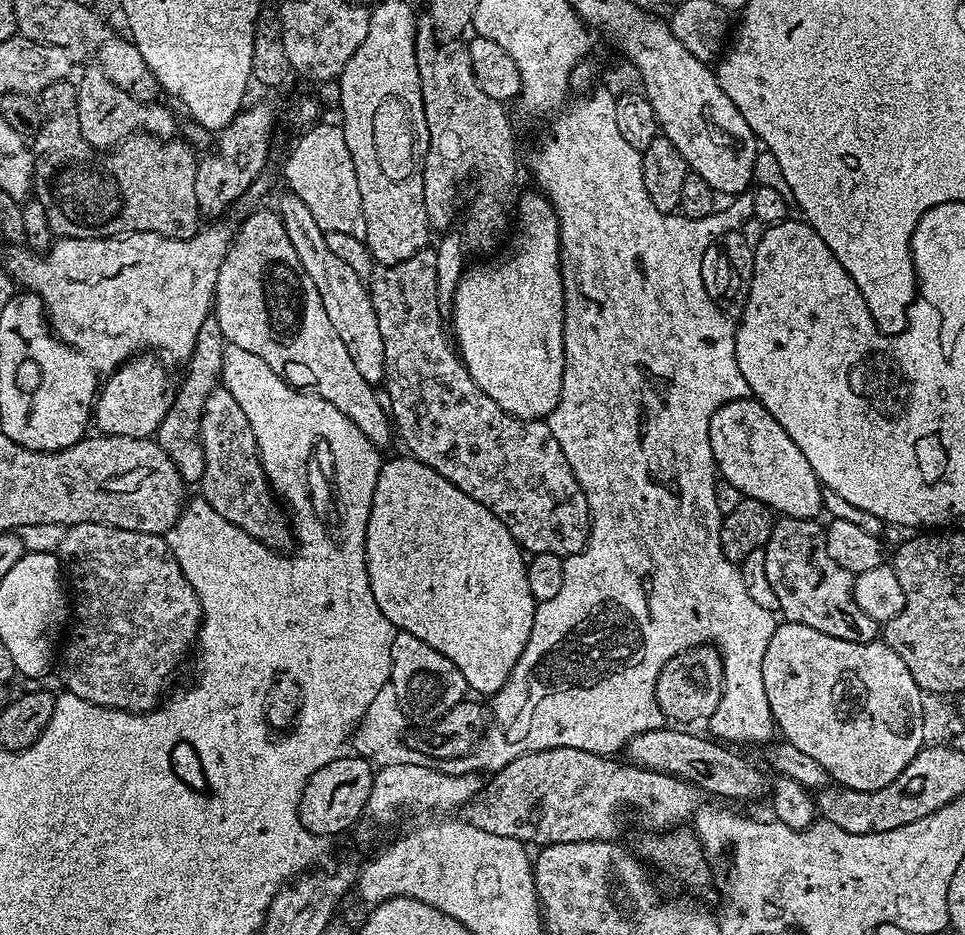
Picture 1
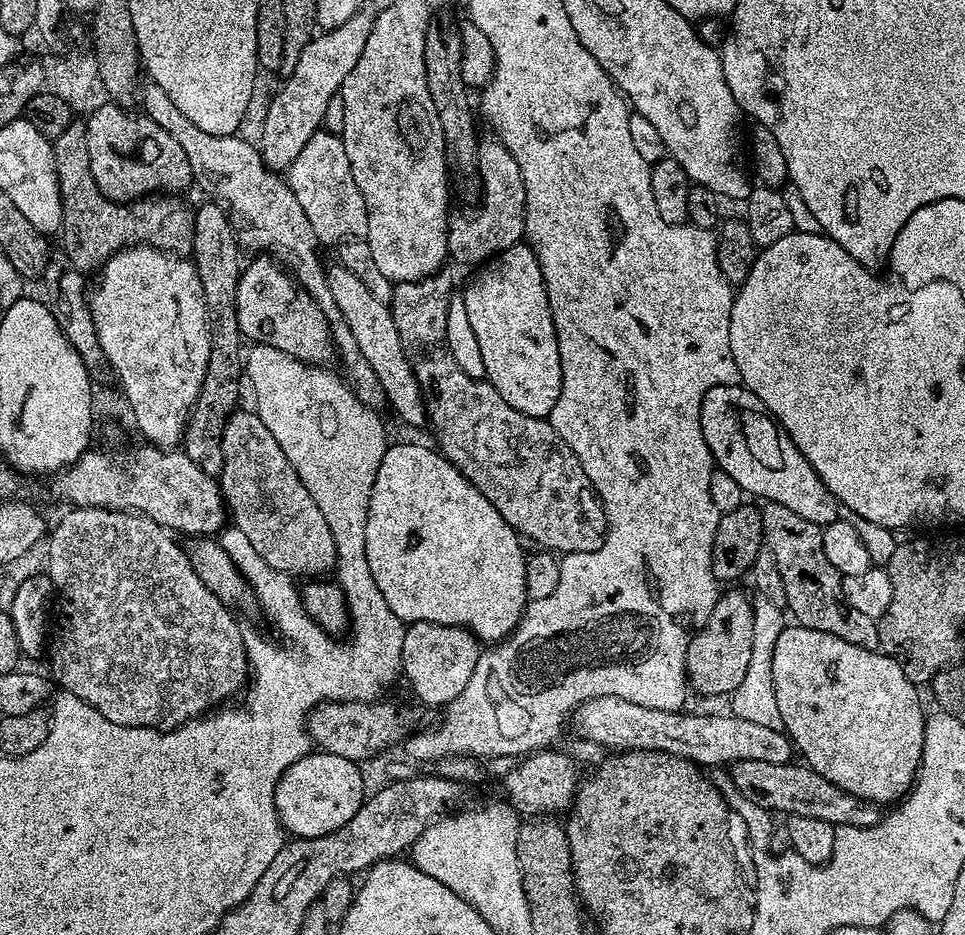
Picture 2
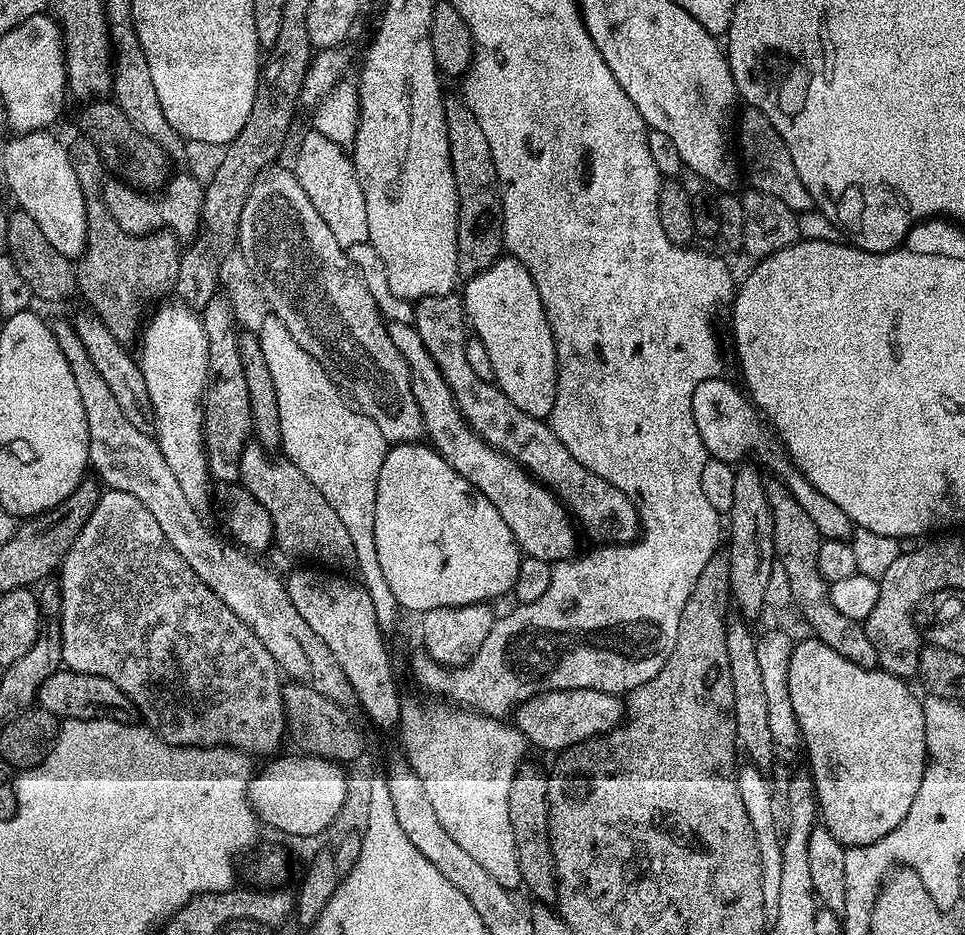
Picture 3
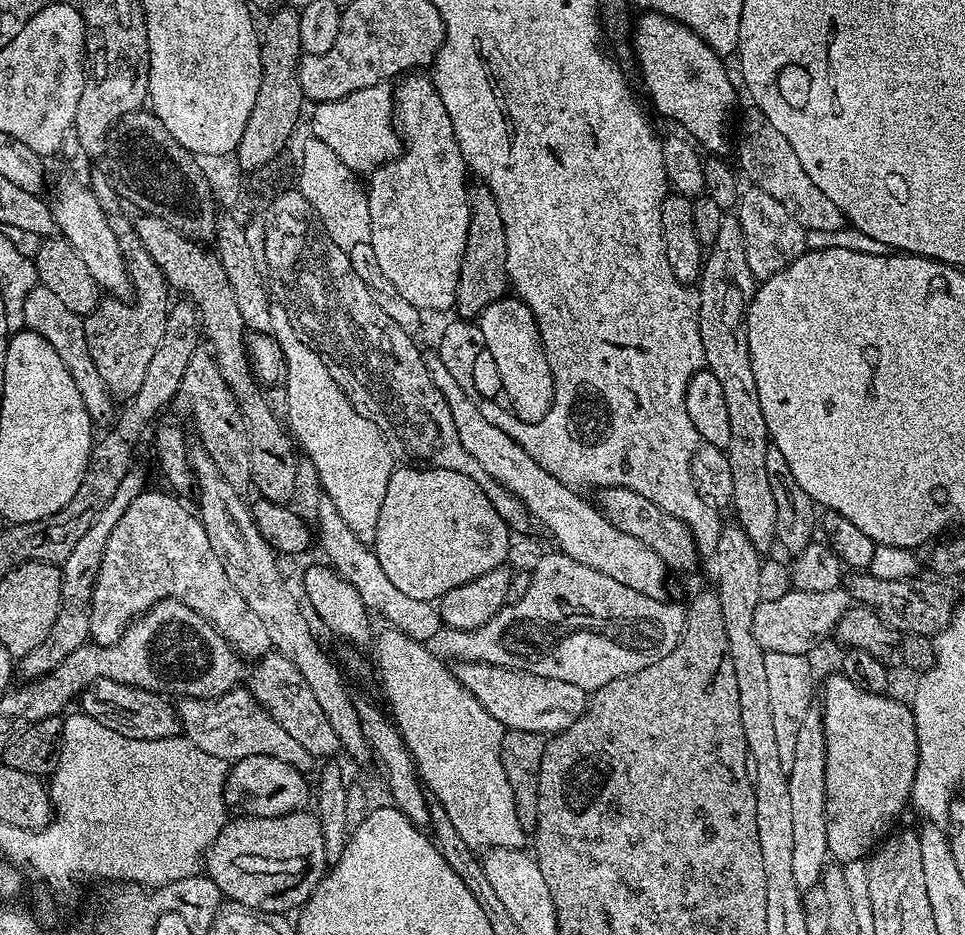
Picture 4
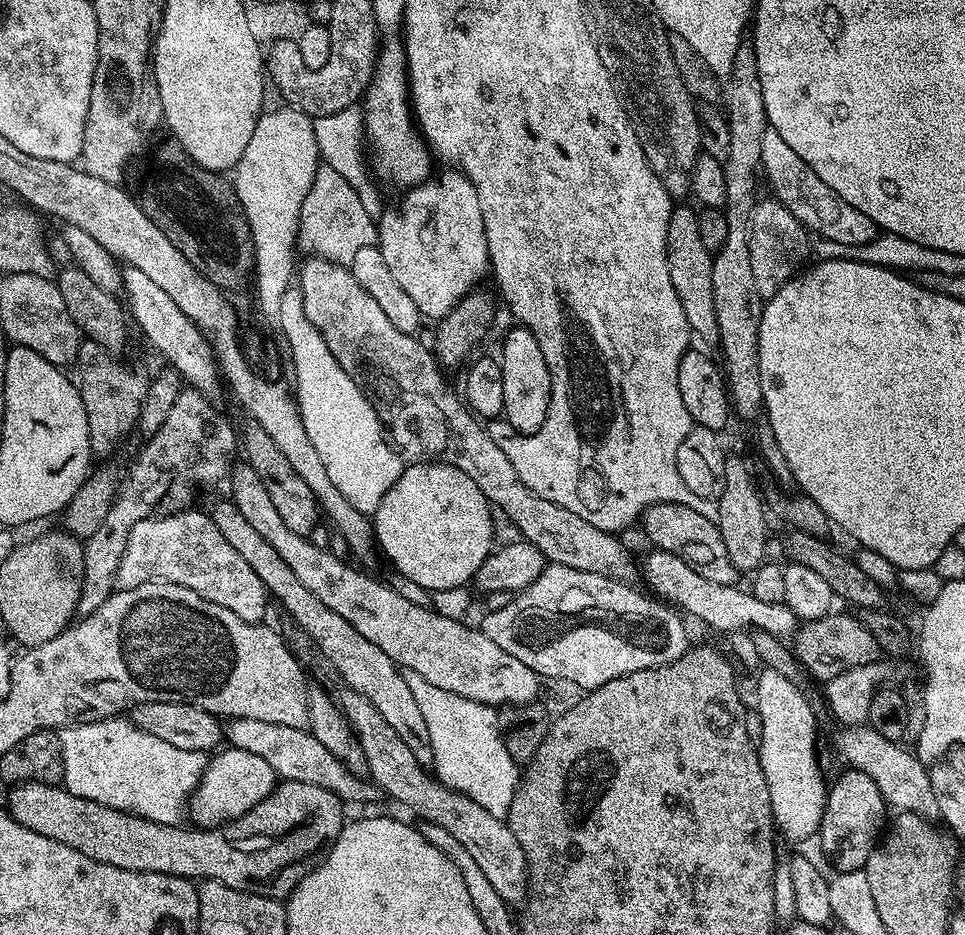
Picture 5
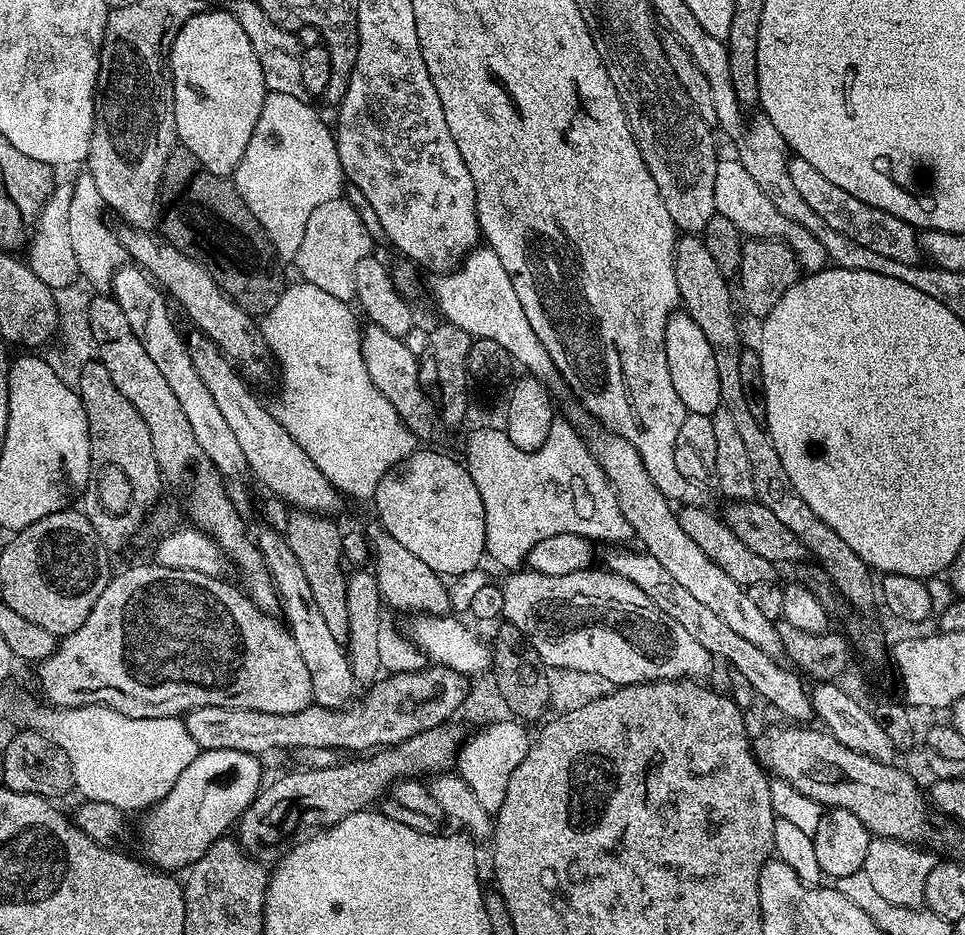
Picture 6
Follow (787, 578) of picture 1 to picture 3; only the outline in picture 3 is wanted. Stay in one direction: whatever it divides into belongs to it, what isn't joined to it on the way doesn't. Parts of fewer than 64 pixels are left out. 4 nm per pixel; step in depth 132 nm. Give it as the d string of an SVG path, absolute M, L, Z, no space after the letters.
M779 479L767 481L768 501L774 518L774 546L776 559L790 577L790 594L792 604L800 607L806 623L812 627L811 635L817 640L826 642L830 650L838 650L842 658L850 658L854 666L874 668L880 663L878 654L874 650L874 642L866 634L863 623L854 618L846 618L838 614L834 602L828 597L830 587L827 580L822 578L818 570L818 550L822 539L820 531L810 522L810 514L798 506L789 488L785 488Z

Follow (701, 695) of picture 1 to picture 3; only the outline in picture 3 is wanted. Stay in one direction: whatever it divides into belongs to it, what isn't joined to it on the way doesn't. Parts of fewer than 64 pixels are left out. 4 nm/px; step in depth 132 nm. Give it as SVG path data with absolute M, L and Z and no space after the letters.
M740 466L736 468L736 477L734 478L734 506L732 507L731 512L727 513L726 520L732 523L732 541L729 544L726 544L726 551L728 557L730 558L730 586L732 587L732 600L734 601L735 607L736 604L740 607L740 612L744 616L756 616L760 611L765 611L766 605L764 599L766 598L766 585L768 579L770 578L770 570L772 565L777 563L776 559L776 547L774 546L774 518L772 517L772 511L770 510L770 502L768 501L768 489L766 487L765 481L762 479L760 481L760 476L755 472L757 469L744 468L748 466Z

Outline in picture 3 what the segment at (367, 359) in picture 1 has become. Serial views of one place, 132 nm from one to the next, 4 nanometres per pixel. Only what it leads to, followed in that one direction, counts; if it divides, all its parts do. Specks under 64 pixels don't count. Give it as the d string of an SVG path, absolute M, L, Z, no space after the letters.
M388 324L390 342L398 346L398 354L406 358L406 366L412 379L412 393L418 402L418 410L422 414L424 436L427 443L435 448L439 456L466 482L470 482L490 502L494 502L494 510L502 514L506 526L510 526L510 534L514 534L516 544L524 556L542 558L549 562L564 562L576 548L578 528L567 508L546 485L535 480L521 464L514 462L505 452L493 448L480 437L470 425L464 421L464 415L452 401L450 386L446 386L446 378L442 378L442 370L430 358L430 350L422 342L418 330L412 324Z

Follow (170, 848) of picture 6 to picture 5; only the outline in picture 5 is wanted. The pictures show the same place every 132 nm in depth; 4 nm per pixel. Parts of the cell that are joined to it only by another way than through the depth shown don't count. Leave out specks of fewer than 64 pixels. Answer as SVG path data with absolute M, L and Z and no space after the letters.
M225 747L209 759L198 786L192 791L192 799L187 806L190 820L192 816L191 823L198 828L219 828L221 824L242 818L242 814L254 810L258 802L266 799L277 783L278 775L266 759L249 750Z

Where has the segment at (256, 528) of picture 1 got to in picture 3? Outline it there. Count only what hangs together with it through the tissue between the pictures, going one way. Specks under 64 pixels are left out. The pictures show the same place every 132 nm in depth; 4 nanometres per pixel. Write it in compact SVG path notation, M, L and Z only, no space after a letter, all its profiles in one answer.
M249 442L239 462L239 483L271 514L275 547L292 556L306 556L328 568L355 567L354 542L334 508L291 460L284 458L282 462L272 462L268 456L267 449Z

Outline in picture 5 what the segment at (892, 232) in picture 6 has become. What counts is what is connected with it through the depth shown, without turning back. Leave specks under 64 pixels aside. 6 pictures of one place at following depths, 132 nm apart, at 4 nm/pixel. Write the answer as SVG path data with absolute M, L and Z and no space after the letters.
M771 126L762 134L762 156L760 158L760 168L762 176L768 179L768 184L772 187L771 195L780 201L798 222L808 229L809 233L815 234L819 239L830 242L842 242L845 248L850 246L862 246L870 242L878 235L878 229L874 221L866 218L862 210L854 210L850 202L838 198L786 142L782 142L782 134L778 134Z

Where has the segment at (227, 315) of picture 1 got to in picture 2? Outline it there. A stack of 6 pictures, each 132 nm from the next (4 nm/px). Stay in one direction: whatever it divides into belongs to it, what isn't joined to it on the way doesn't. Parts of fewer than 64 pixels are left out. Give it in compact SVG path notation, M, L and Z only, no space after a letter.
M267 254L257 255L243 265L238 292L236 294L236 318L240 327L241 337L245 341L274 346L286 354L295 356L304 361L305 364L317 366L327 365L328 359L333 359L334 345L332 342L332 330L329 317L318 301L308 292L305 292L295 279L277 261Z

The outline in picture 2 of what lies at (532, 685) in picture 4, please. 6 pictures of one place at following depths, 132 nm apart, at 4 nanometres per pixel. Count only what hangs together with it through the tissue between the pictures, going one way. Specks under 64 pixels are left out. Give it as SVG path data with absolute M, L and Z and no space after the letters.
M599 696L582 702L570 717L570 728L573 728L584 740L592 744L601 744L613 753L633 752L634 750L654 750L681 756L697 766L704 764L725 764L731 766L749 760L750 762L789 763L794 756L794 745L781 730L770 730L755 722L746 722L746 718L738 718L731 714L725 716L687 716L684 712L671 712L668 708L651 708L651 703L630 702L617 696Z

